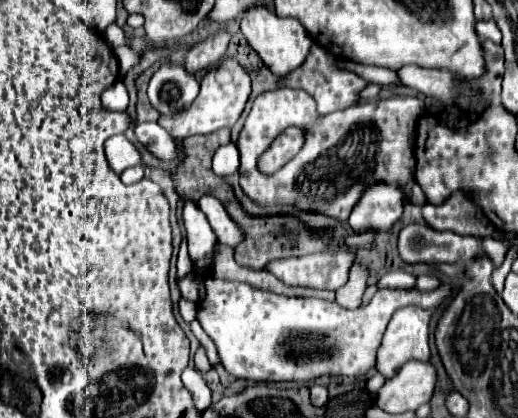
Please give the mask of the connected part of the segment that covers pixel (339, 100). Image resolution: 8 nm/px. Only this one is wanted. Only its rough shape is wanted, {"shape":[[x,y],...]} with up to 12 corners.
{"shape":[[312,45],[284,87],[310,93],[318,113],[346,109],[368,85]]}

